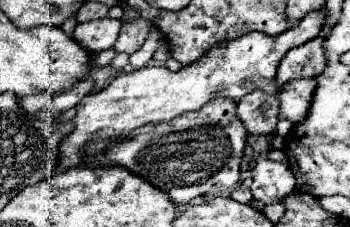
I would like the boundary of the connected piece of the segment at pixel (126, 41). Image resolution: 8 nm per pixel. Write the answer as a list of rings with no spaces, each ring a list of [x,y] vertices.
[[[144,18],[132,20],[128,24],[122,24],[122,32],[120,38],[114,46],[116,52],[126,52],[126,54],[134,54],[136,50],[142,48],[146,36],[150,34],[150,22]]]

